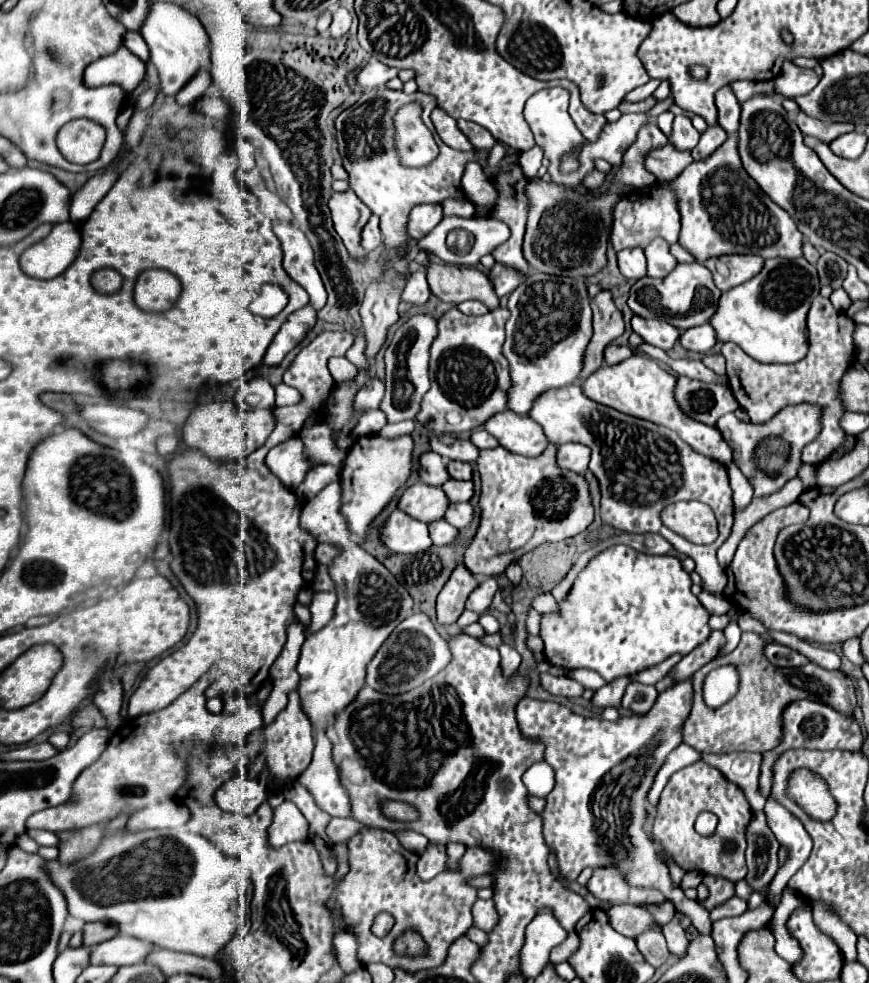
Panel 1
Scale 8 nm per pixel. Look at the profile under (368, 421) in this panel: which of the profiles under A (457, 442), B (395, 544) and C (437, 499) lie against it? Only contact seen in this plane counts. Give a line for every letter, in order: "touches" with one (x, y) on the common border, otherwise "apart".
A: apart
B: apart
C: apart

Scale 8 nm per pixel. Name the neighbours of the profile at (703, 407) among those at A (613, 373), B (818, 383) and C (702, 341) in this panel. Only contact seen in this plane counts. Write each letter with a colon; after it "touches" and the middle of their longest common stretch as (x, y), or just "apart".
A: touches (683, 411)
B: touches (732, 393)
C: apart

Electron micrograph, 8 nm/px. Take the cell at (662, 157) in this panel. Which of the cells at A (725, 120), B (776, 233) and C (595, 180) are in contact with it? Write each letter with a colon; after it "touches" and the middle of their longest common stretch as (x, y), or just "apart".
A: apart
B: touches (681, 173)
C: apart

